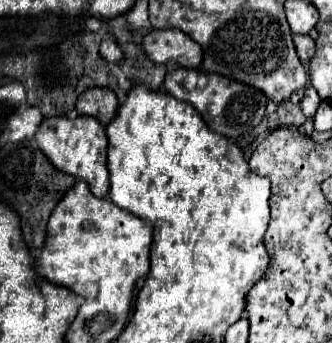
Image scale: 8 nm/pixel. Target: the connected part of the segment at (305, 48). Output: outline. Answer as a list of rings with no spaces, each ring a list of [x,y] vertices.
[[[294,34],[294,44],[296,44],[296,52],[298,52],[298,58],[306,64],[312,56],[314,56],[314,40],[306,34]]]

